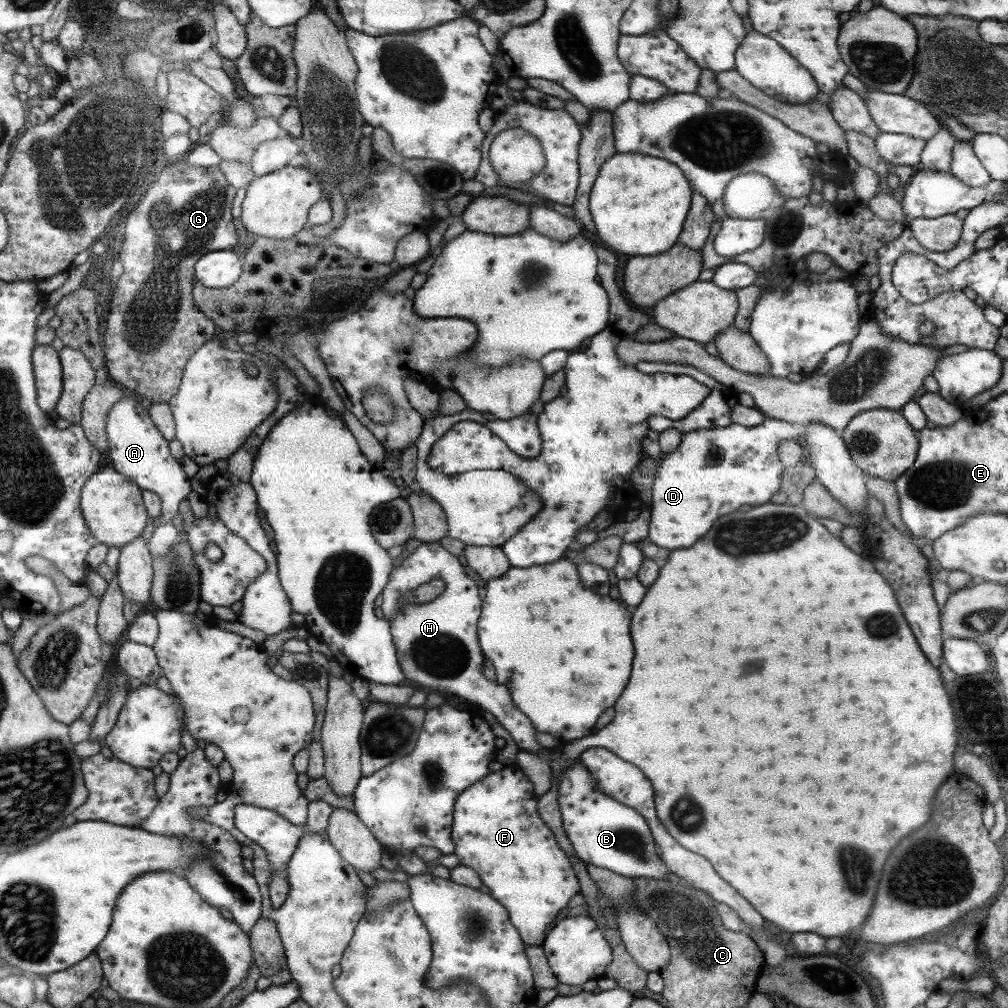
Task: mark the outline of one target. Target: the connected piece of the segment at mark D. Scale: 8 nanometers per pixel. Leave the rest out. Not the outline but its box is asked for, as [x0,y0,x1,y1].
[648,418,808,550]

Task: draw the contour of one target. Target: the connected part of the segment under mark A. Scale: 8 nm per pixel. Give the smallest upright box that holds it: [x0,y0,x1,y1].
[109,395,190,556]

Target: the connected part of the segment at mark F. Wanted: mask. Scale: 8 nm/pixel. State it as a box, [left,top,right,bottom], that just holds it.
[452,766,581,947]

